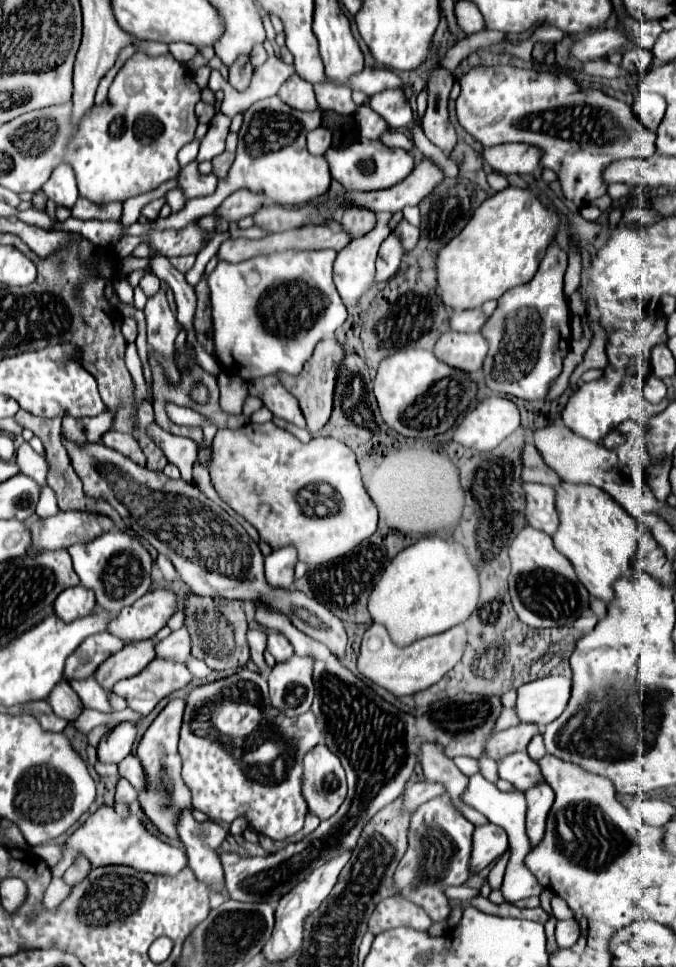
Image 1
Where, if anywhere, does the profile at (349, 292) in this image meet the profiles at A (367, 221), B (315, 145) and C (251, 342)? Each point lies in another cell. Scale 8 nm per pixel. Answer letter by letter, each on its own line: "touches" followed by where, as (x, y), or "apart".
A: touches (368, 232)
B: apart
C: touches (335, 285)

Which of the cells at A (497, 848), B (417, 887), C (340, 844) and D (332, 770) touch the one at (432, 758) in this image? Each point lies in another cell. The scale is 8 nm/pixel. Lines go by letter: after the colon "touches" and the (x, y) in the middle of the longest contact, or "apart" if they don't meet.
A: touches (481, 824)
B: touches (458, 810)
C: touches (435, 744)
D: apart

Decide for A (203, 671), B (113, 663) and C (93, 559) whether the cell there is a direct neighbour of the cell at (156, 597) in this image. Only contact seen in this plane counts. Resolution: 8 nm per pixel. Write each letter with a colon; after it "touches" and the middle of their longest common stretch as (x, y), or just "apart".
A: apart
B: touches (139, 640)
C: touches (134, 602)

